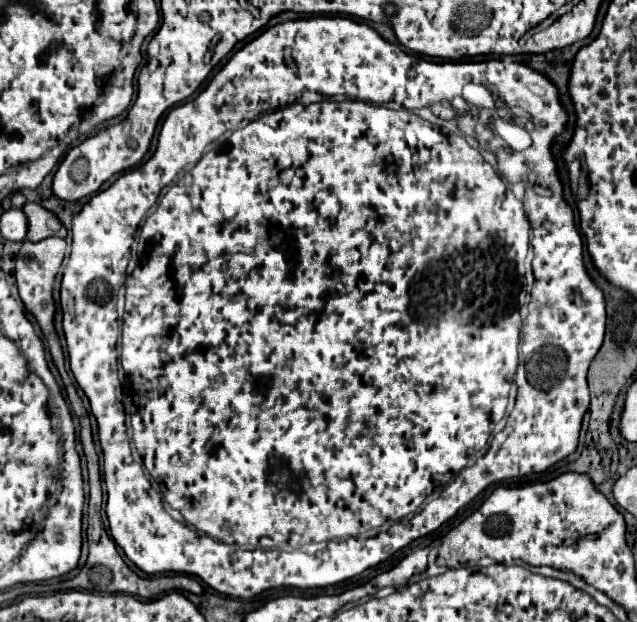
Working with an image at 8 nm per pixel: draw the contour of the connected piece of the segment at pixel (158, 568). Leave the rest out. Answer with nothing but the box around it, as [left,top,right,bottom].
[59,16,607,599]

